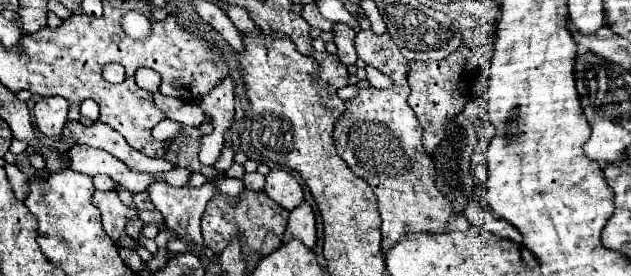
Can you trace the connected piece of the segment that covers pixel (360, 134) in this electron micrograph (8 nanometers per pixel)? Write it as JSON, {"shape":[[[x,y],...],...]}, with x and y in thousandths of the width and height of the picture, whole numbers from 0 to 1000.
{"shape":[[[571,109],[564,123],[567,203],[615,268],[624,290],[618,326],[577,319],[564,355],[548,362],[548,406],[529,457],[529,522],[536,558],[555,601],[564,638],[577,645],[599,717],[599,754],[605,783],[605,906],[618,891],[647,841],[685,841],[700,848],[704,826],[726,768],[716,725],[707,717],[691,681],[691,601],[681,558],[669,529],[669,457],[647,377],[647,217],[637,210],[631,167],[618,123],[593,123],[590,109]]]}

